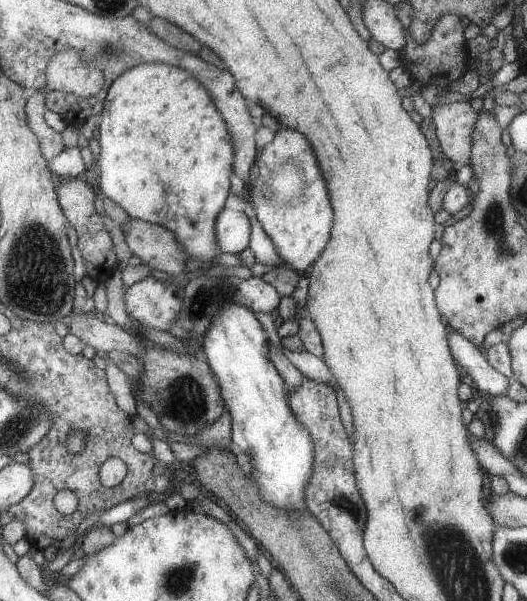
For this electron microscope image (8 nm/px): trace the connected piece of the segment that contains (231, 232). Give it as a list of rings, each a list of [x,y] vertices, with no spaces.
[[[228,208],[217,219],[216,235],[221,251],[239,254],[249,247],[250,219],[245,212]]]

